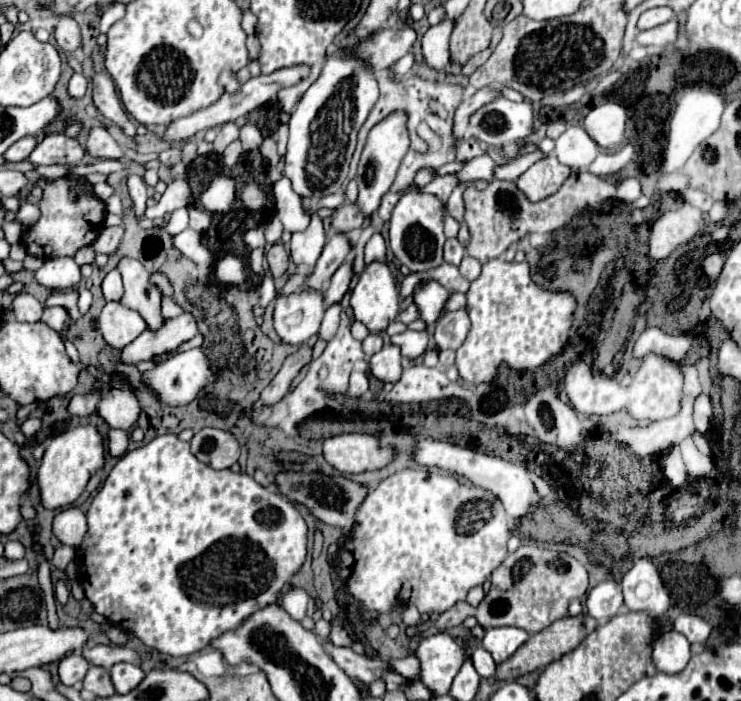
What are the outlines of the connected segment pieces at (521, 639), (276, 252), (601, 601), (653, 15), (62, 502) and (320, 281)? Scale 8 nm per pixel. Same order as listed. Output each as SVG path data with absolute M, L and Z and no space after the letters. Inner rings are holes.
M495 627L485 631L481 645L493 655L495 663L501 663L507 657L511 657L525 641L527 641L527 631L519 627Z
M281 243L273 245L269 251L267 251L267 263L269 263L269 271L273 277L281 277L287 273L287 267L289 267L289 253L283 249Z
M611 579L593 587L593 591L587 595L587 601L585 601L587 615L599 623L605 623L611 617L615 617L619 613L621 605L623 605L621 585Z
M653 7L653 9L647 9L645 13L641 13L637 27L641 31L645 31L645 29L653 29L657 25L663 25L669 19L673 19L673 9L671 7Z
M93 423L67 429L46 441L43 463L37 471L37 481L41 489L41 499L47 509L65 509L69 507L87 487L91 475L95 475L105 463L103 437Z
M335 233L335 235L329 239L329 243L325 245L325 249L323 249L323 253L321 253L317 265L315 265L313 271L309 273L305 285L309 285L309 287L321 291L323 285L325 285L325 281L327 281L327 279L339 269L339 265L345 261L345 257L347 257L349 251L351 251L351 241L349 241L349 237L347 237L345 233Z

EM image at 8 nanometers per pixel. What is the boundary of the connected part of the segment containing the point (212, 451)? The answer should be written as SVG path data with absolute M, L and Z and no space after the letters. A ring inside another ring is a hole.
M205 427L193 435L191 453L213 469L227 469L239 459L239 443L229 431Z

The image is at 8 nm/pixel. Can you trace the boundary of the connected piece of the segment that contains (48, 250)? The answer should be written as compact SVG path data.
M61 177L53 183L47 183L45 179L39 181L39 187L43 187L43 197L39 201L41 219L29 227L27 235L21 239L29 255L51 259L51 257L73 257L77 249L91 245L99 231L103 229L105 219L105 205L99 201L91 185L85 183L83 177Z

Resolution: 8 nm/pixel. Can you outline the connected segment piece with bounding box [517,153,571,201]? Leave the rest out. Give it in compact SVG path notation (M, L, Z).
M551 153L537 163L533 163L519 179L517 187L527 195L529 201L541 201L553 195L563 181L569 177L569 167L559 163L557 157Z

